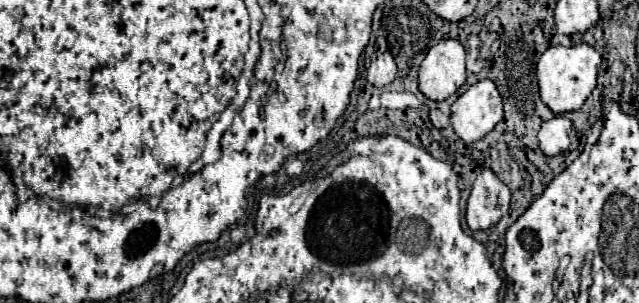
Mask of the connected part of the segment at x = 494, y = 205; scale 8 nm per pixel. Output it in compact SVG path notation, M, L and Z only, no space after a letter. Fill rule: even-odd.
M482 168L472 184L466 208L470 230L488 230L508 212L510 188L490 170Z

